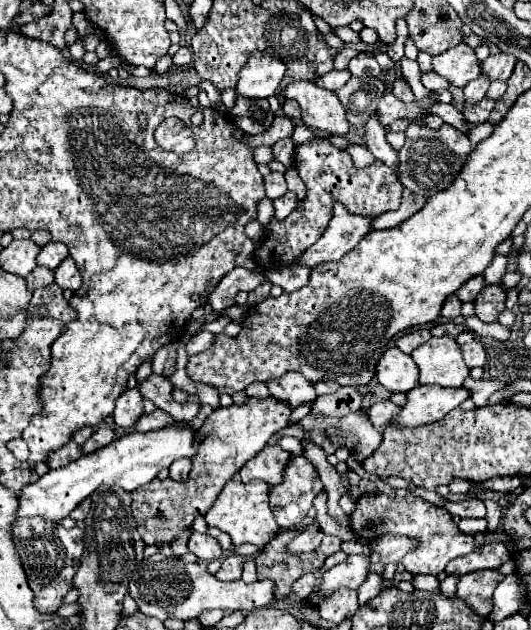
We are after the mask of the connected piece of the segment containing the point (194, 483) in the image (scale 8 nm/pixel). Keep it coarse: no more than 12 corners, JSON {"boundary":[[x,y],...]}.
{"boundary":[[275,397],[217,407],[189,481],[131,491],[145,545],[169,543],[289,425]]}

